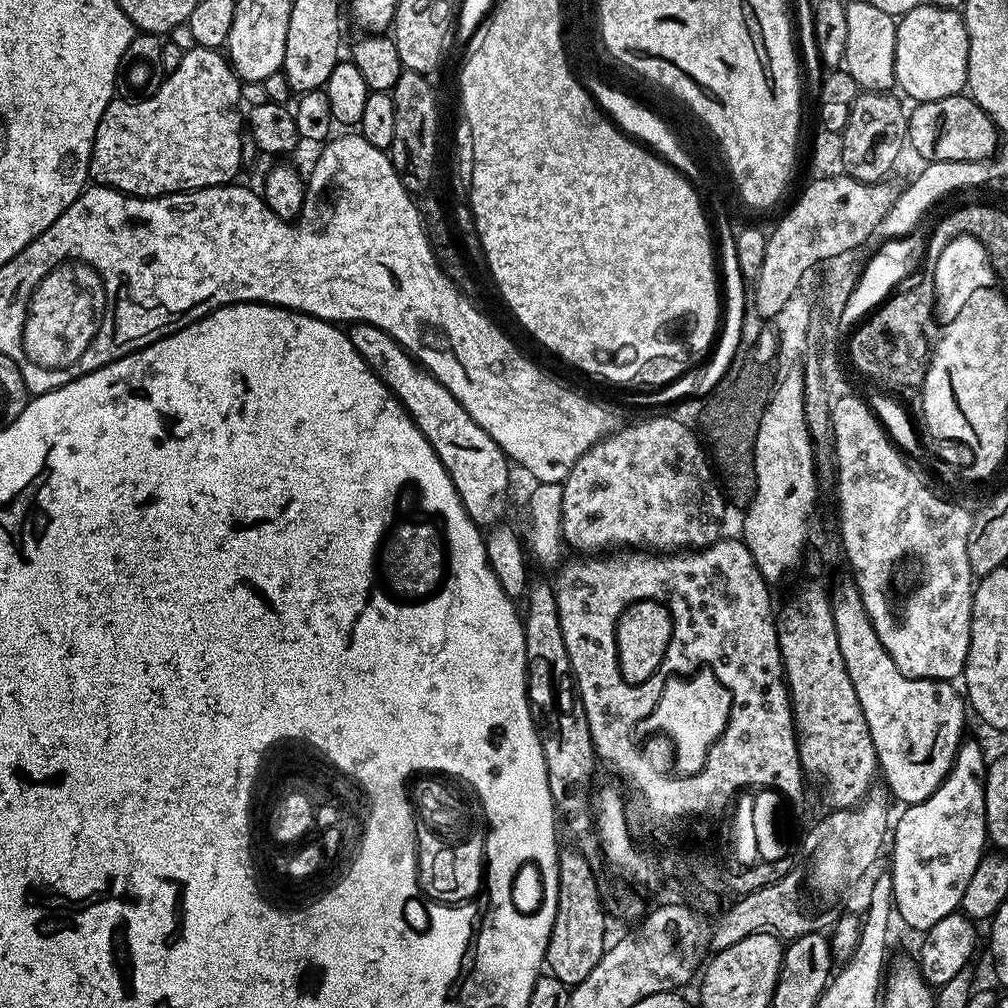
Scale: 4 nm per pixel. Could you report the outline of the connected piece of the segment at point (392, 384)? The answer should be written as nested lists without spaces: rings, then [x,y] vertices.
[[[353,323],[347,329],[354,350],[368,363],[372,373],[396,395],[396,399],[412,416],[412,421],[422,430],[430,446],[438,454],[442,466],[450,474],[460,501],[468,511],[468,516],[476,525],[496,526],[501,523],[508,508],[508,468],[510,461],[504,451],[470,418],[470,414],[438,382],[427,368],[421,366],[407,350],[386,330],[369,324]]]

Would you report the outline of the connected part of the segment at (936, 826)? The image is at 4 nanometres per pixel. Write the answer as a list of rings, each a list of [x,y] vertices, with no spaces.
[[[971,738],[965,739],[956,751],[956,761],[948,776],[926,798],[903,809],[890,836],[890,871],[894,912],[920,934],[957,911],[963,890],[985,855],[988,839],[984,813],[984,784],[989,761]]]

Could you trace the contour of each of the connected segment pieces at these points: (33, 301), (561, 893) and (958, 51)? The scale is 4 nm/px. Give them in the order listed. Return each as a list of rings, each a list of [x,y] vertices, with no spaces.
[[[69,260],[42,278],[28,303],[24,319],[24,358],[43,368],[76,364],[98,334],[104,317],[104,283],[89,264]]]
[[[567,846],[561,847],[558,858],[558,906],[552,933],[548,939],[548,949],[544,951],[547,971],[554,978],[558,978],[558,982],[569,986],[577,984],[582,982],[582,978],[589,976],[594,966],[598,966],[606,947],[604,935],[608,932],[607,926],[604,925],[604,912],[606,916],[606,904],[604,908],[603,902],[600,901],[600,884],[596,881],[596,872],[592,869],[591,862],[582,853]]]
[[[922,2],[899,17],[894,70],[895,87],[901,88],[912,102],[961,95],[968,83],[968,35],[963,15],[955,8],[939,8]]]

